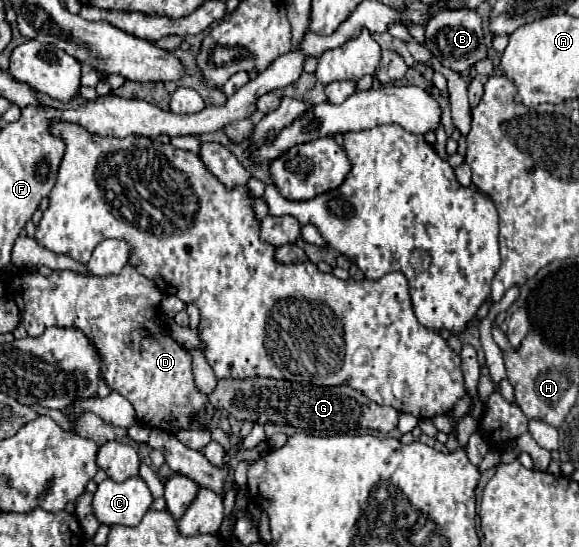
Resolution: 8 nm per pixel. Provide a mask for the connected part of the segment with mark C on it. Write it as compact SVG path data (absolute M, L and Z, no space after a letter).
M141 476L127 478L125 482L105 478L95 492L93 514L107 526L137 526L151 502L153 496Z

